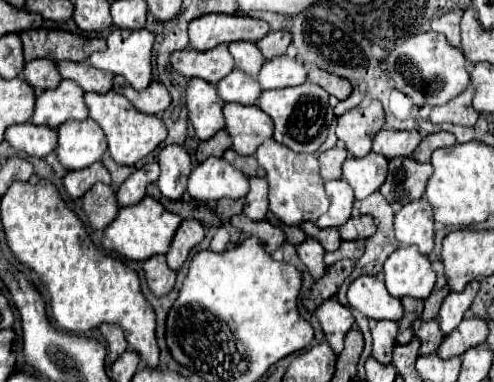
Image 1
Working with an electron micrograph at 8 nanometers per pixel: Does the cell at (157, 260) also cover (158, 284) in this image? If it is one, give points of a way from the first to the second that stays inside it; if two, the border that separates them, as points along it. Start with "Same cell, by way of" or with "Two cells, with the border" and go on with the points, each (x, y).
Same cell, by way of (164, 273)

